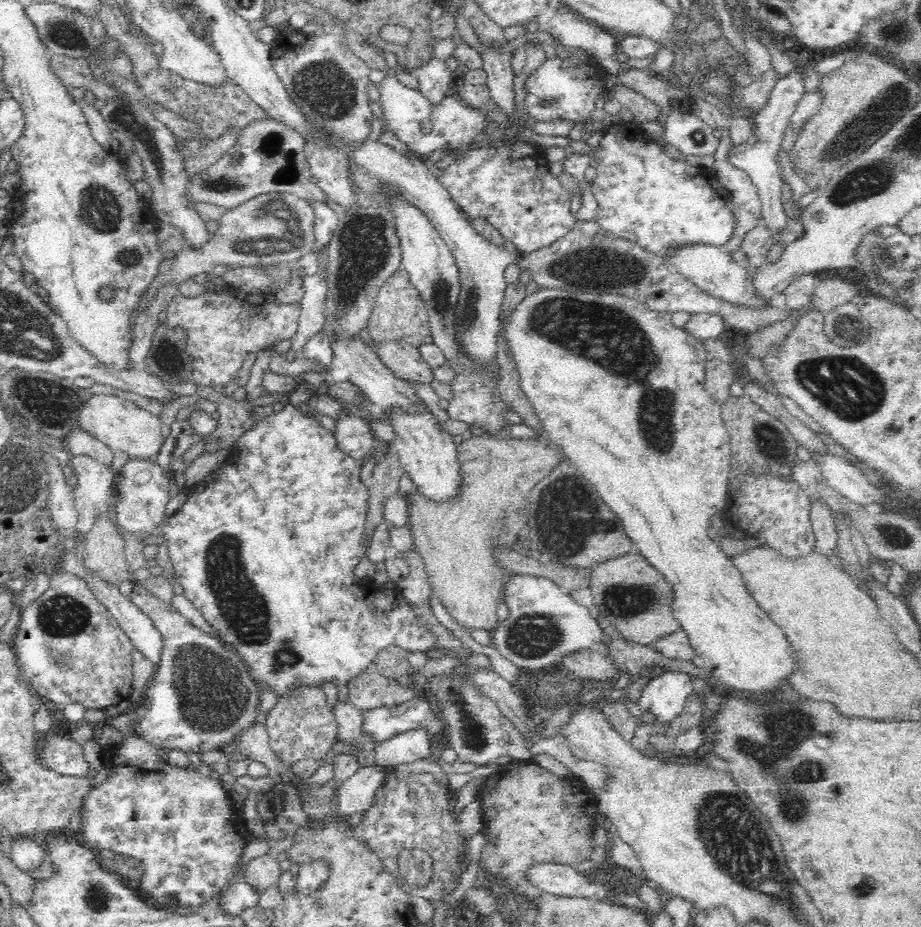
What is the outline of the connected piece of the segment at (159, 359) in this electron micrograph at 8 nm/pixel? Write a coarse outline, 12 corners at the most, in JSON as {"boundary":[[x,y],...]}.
{"boundary":[[159,324],[144,370],[169,387],[191,382],[188,330]]}

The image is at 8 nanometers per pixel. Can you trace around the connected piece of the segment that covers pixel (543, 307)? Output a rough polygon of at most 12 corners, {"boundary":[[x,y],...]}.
{"boundary":[[540,288],[521,390],[726,690],[798,659],[708,537],[731,438],[673,313]]}

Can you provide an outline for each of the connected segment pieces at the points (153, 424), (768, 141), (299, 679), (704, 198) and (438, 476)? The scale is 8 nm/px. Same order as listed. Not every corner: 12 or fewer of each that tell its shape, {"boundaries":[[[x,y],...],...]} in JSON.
{"boundaries":[[[94,394],[79,427],[113,452],[154,458],[160,419],[130,400]],[[805,62],[778,79],[754,115],[758,140],[727,156],[748,173],[761,223],[788,226],[778,150],[804,96]],[[289,403],[166,520],[260,691],[438,649],[369,553],[364,462]],[[602,133],[594,220],[667,258],[736,232],[716,171]],[[432,411],[390,414],[414,490],[440,506],[464,484],[454,436]]]}

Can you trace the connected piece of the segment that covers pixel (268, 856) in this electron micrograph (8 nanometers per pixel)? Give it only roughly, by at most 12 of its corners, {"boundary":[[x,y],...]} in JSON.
{"boundary":[[272,852],[253,858],[245,881],[260,894],[277,885],[282,874]]}

